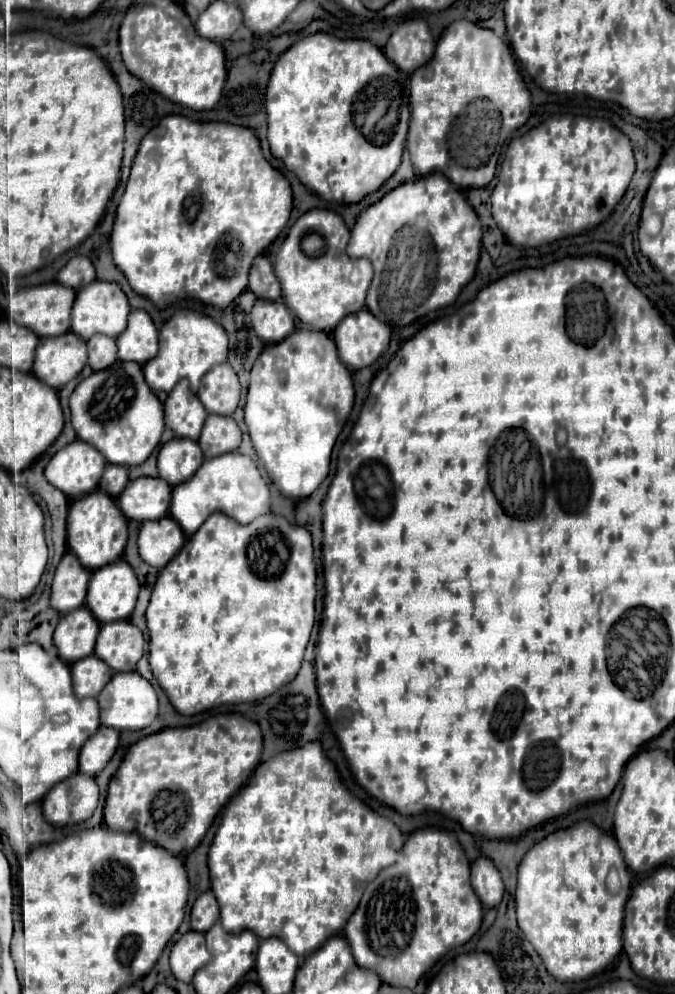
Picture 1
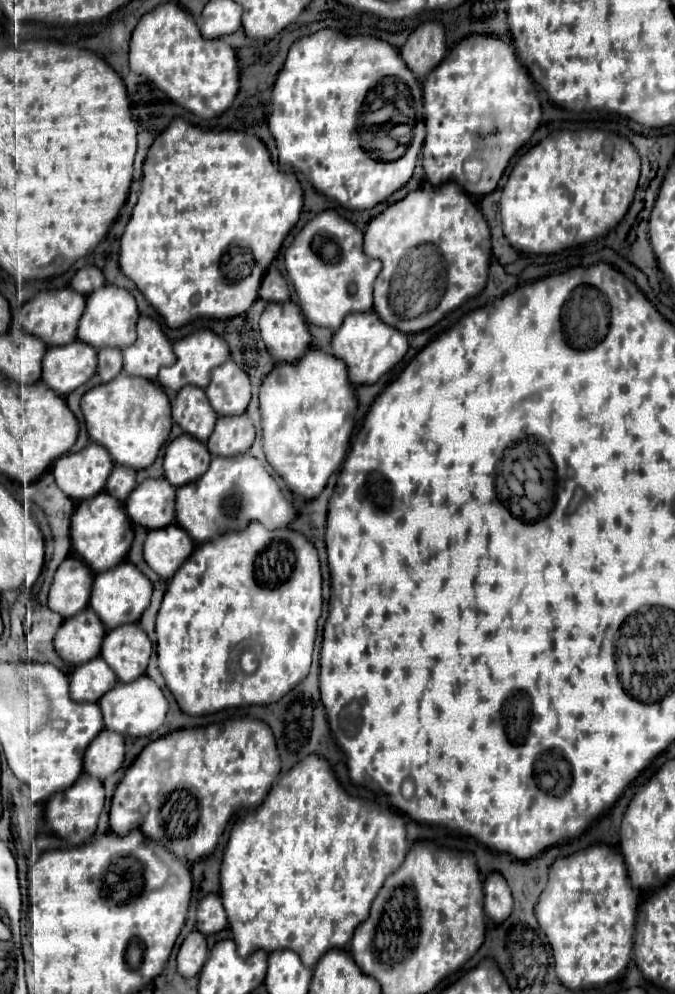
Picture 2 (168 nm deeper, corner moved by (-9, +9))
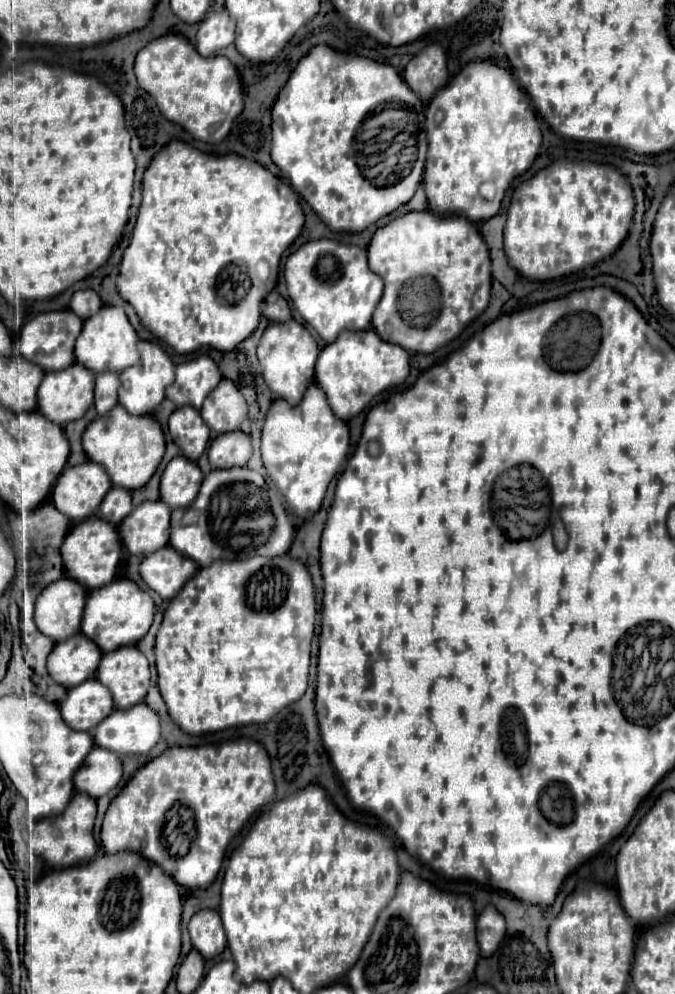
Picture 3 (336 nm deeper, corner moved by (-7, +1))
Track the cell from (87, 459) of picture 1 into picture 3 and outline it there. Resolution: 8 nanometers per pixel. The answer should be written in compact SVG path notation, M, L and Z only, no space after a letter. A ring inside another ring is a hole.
M85 462L63 470L53 488L51 502L61 514L67 514L67 518L77 524L97 514L99 504L109 490L111 480L103 466Z

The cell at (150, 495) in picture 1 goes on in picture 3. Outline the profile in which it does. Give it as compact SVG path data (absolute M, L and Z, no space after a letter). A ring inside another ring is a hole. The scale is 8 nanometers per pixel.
M157 500L139 504L119 524L117 530L129 554L147 556L167 546L169 524L171 524L171 508L165 502Z

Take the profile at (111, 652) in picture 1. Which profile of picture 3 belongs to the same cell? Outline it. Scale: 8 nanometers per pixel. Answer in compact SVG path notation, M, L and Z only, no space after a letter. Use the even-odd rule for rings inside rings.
M137 646L107 652L97 668L97 680L109 688L115 708L127 710L145 700L149 690L149 662Z

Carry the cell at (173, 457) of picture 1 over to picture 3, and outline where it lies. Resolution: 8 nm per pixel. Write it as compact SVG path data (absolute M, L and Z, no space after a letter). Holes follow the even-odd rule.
M185 456L173 458L165 472L161 474L161 500L171 506L171 510L179 506L191 506L195 500L195 494L199 492L199 486L203 482L203 474L199 466Z

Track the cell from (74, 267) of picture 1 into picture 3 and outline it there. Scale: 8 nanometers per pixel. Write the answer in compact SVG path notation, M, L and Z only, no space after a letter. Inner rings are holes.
M79 290L79 292L75 292L73 298L71 298L71 304L69 304L71 312L79 314L79 318L83 318L83 320L91 318L91 314L97 314L101 310L101 306L103 306L101 298L93 290Z

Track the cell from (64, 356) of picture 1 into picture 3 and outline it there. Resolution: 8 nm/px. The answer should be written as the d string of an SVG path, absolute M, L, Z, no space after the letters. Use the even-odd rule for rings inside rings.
M73 364L61 372L47 372L39 386L37 410L59 426L65 426L67 422L75 422L83 418L87 408L93 404L93 386L95 386L95 374L81 364Z

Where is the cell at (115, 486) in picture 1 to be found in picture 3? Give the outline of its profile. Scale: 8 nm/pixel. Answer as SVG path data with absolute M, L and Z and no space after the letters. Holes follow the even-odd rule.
M113 486L107 492L107 498L103 498L101 506L99 506L99 518L111 522L113 526L119 526L119 522L131 512L133 504L131 504L131 492Z

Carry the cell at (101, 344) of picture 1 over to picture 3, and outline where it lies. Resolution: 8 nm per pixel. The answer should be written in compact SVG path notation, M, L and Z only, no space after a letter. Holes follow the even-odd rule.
M115 372L97 374L97 384L95 384L97 416L107 414L117 404L117 390L119 390L119 374Z

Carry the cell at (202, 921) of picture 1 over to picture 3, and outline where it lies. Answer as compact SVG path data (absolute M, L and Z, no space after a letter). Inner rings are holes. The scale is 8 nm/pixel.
M199 910L191 918L187 928L189 928L193 948L197 948L203 954L203 958L211 960L223 954L227 946L227 938L217 910Z

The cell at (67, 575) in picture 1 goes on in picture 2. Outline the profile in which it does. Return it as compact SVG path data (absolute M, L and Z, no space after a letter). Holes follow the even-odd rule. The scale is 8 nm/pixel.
M69 556L55 572L49 590L49 608L63 618L75 616L89 606L89 594L93 588L93 572L81 558Z

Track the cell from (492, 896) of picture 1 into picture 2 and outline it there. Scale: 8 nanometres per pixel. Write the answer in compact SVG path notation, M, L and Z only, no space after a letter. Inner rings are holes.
M491 872L485 878L485 914L501 924L513 908L513 898L511 898L511 888L501 876L501 872Z

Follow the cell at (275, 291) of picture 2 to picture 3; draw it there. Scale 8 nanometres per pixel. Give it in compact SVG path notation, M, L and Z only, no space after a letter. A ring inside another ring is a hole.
M273 290L265 302L261 304L261 310L263 310L263 316L269 320L269 322L287 322L291 320L291 310L289 310L289 304L287 300L277 292Z

